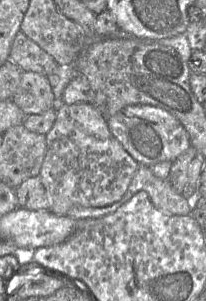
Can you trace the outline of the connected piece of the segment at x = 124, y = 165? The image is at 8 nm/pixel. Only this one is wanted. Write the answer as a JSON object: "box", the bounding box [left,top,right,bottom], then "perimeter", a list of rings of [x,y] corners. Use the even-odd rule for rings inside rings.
{"box":[39,103,139,215],"perimeter":[[[91,103],[57,104],[57,116],[46,136],[46,153],[39,173],[50,211],[67,215],[74,206],[105,207],[119,201],[139,163],[111,133],[107,119]]]}

